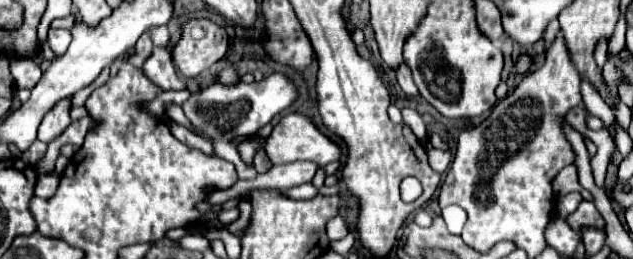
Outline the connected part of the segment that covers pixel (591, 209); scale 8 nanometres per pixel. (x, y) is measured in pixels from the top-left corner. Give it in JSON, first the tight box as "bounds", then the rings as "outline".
{"bounds":[568,201,604,233],"outline":[[[582,201],[580,207],[578,207],[578,211],[576,211],[574,215],[570,215],[570,221],[568,221],[568,223],[570,223],[572,229],[576,229],[578,233],[580,233],[580,227],[582,227],[582,225],[604,227],[602,215],[598,213],[598,209],[594,207],[594,203],[590,203],[590,201]]]}

